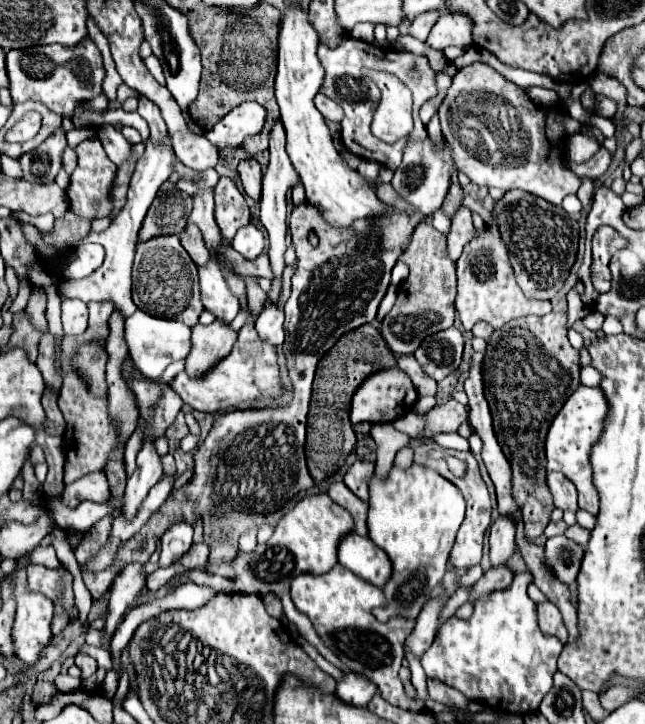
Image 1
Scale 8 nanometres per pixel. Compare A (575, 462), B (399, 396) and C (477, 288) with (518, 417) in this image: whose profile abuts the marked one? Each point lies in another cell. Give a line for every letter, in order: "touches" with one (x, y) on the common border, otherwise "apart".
A: touches (551, 423)
B: apart
C: touches (524, 316)

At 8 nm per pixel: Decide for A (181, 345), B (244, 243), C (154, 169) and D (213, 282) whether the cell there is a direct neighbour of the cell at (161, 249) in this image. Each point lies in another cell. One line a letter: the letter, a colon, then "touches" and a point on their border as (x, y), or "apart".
A: touches (164, 317)
B: apart
C: touches (130, 277)
D: touches (199, 289)

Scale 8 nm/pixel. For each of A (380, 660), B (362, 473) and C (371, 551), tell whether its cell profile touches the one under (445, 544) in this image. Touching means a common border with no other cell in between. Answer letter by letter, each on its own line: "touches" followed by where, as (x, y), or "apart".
A: touches (388, 618)
B: touches (368, 487)
C: touches (387, 556)

